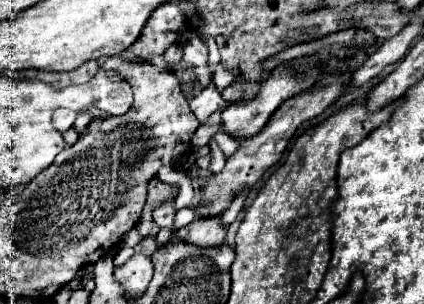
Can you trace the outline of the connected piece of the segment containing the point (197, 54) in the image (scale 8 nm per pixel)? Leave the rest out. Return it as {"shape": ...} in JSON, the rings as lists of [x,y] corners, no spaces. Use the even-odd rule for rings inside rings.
{"shape":[[[192,36],[182,42],[182,50],[184,50],[184,60],[198,66],[198,76],[196,76],[198,82],[206,86],[210,82],[210,74],[206,72],[206,58],[208,58],[206,44],[198,36]]]}

